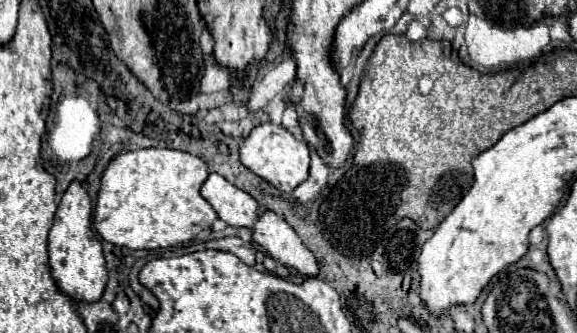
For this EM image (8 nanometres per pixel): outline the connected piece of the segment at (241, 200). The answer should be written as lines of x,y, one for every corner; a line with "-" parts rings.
211,173
201,187
203,199
215,209
219,219
223,219
231,227
253,227
259,219
257,201
231,185
219,173

